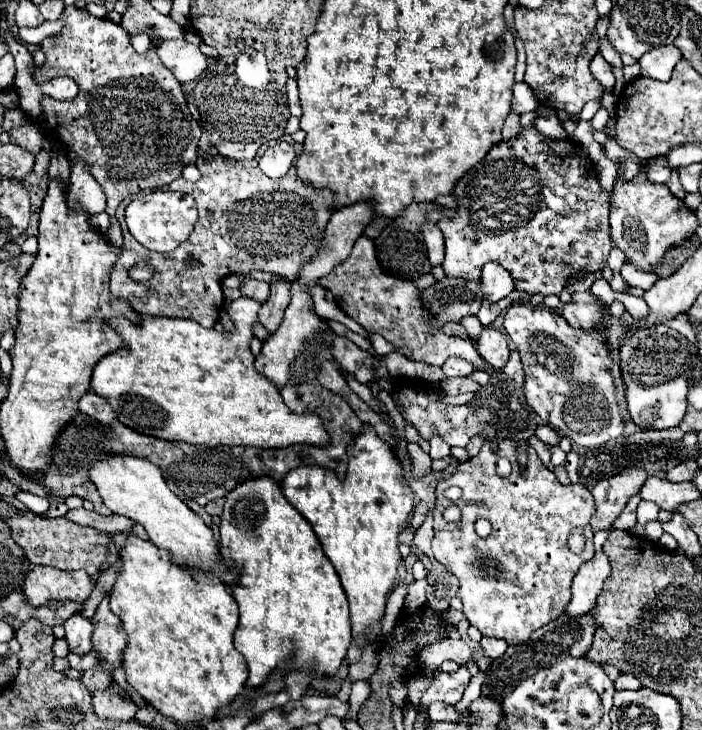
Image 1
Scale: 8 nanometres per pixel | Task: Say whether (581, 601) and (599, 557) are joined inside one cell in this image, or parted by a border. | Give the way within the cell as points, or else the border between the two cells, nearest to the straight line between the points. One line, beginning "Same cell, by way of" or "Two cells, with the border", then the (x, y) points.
Same cell, by way of (592, 579)

